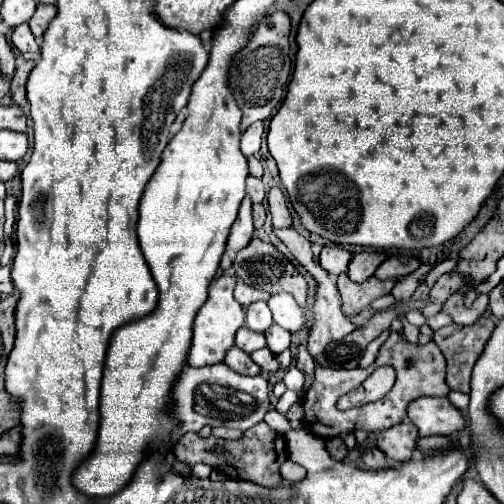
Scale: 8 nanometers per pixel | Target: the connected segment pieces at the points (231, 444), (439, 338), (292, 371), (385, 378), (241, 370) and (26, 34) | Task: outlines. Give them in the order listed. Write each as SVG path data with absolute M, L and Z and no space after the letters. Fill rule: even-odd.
M260 422L258 426L252 426L248 432L242 434L242 438L238 440L222 440L216 436L210 438L200 438L198 434L186 434L176 446L174 446L174 456L184 462L184 464L214 464L218 470L224 468L234 468L234 470L226 470L230 472L232 478L242 478L242 480L250 480L256 482L260 486L266 488L274 488L280 486L282 478L280 478L280 464L288 458L286 454L286 442L284 436L274 432L266 422Z
M482 316L472 326L450 324L434 332L434 342L438 344L448 362L446 384L450 386L450 390L466 394L470 392L472 366L482 354L492 330L494 322L488 316Z
M292 366L292 368L288 368L288 372L284 376L284 384L286 384L286 388L300 392L304 386L304 374L296 366Z
M388 366L376 368L358 388L354 388L348 394L344 394L338 400L336 408L338 410L348 410L348 408L356 408L356 406L374 402L374 400L386 396L392 386L394 386L394 370L388 368Z
M232 346L232 348L228 350L224 362L226 362L234 372L238 372L238 374L246 374L246 376L256 376L256 374L260 374L260 366L254 364L252 358L250 358L246 352L242 352L240 348L236 348L236 346Z
M20 24L18 28L14 28L14 32L12 32L12 44L22 54L26 54L26 52L38 52L40 50L40 46L38 46L34 34L30 32L30 26L28 24Z

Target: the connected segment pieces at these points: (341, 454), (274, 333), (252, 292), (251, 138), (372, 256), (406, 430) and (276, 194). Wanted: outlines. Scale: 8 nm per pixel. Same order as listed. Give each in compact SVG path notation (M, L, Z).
M340 438L327 439L326 448L336 460L343 460L347 456L347 449Z
M272 324L270 330L264 336L268 340L268 348L274 354L280 354L280 352L284 352L290 346L290 332L288 330L282 330L278 324Z
M242 282L236 284L236 290L234 290L234 298L242 304L242 306L250 306L252 302L258 302L258 300L268 300L270 296L258 288L252 288L252 286L246 286Z
M254 122L244 134L242 134L242 154L254 156L260 150L260 140L264 134L264 122Z
M358 252L352 256L350 264L348 264L348 272L346 276L352 282L364 282L366 278L370 278L374 274L374 270L380 266L380 262L386 256L380 252Z
M406 418L404 422L400 422L388 430L382 430L380 438L376 440L376 446L386 454L388 460L406 462L412 458L416 438L418 438L418 430Z
M270 188L270 192L268 192L268 212L270 212L274 228L286 228L286 226L292 224L290 210L286 206L286 198L284 198L280 188Z

